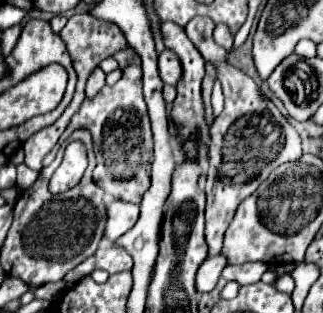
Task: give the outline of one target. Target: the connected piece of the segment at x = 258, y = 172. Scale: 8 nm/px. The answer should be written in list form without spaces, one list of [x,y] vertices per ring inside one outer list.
[[[197,16],[185,26],[187,38],[195,44],[201,56],[219,66],[219,82],[223,86],[223,96],[225,96],[225,110],[213,122],[209,132],[211,164],[209,164],[207,182],[205,182],[205,194],[207,194],[205,240],[209,246],[209,256],[215,256],[221,252],[223,234],[229,222],[233,220],[237,206],[247,196],[251,196],[277,166],[299,160],[303,150],[299,132],[287,122],[287,118],[277,110],[277,106],[269,98],[259,98],[259,88],[255,80],[225,62],[227,50],[223,50],[213,40],[214,28],[213,20],[205,16]]]

